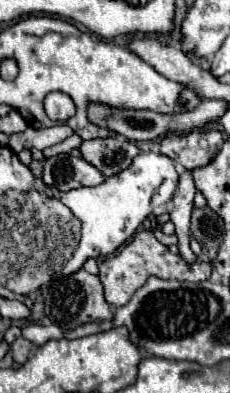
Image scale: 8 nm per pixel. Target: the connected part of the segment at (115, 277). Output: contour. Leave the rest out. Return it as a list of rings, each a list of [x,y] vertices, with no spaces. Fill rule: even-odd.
[[[141,230],[133,236],[129,244],[125,244],[117,254],[99,260],[99,280],[105,286],[105,300],[107,304],[113,304],[121,308],[129,302],[129,298],[149,280],[149,276],[157,276],[163,280],[185,280],[185,282],[203,282],[211,274],[211,264],[199,262],[199,264],[187,264],[179,254],[171,254],[167,246],[157,242],[151,230]]]

